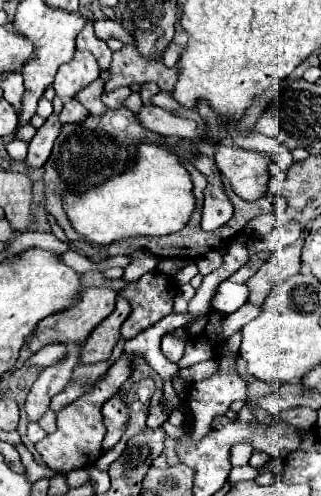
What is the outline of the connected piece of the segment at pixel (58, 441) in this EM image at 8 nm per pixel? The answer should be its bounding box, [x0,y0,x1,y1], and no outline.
[35,354,131,474]

